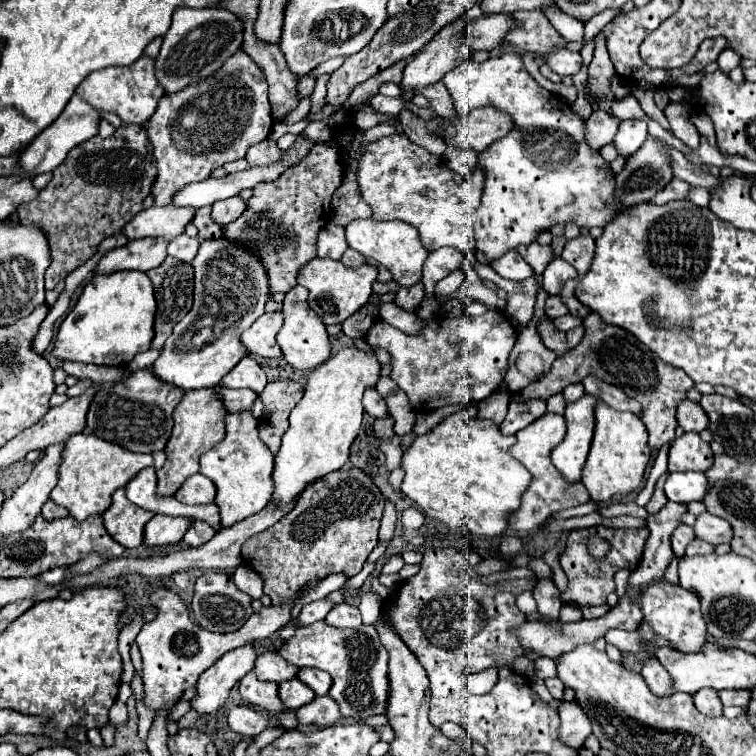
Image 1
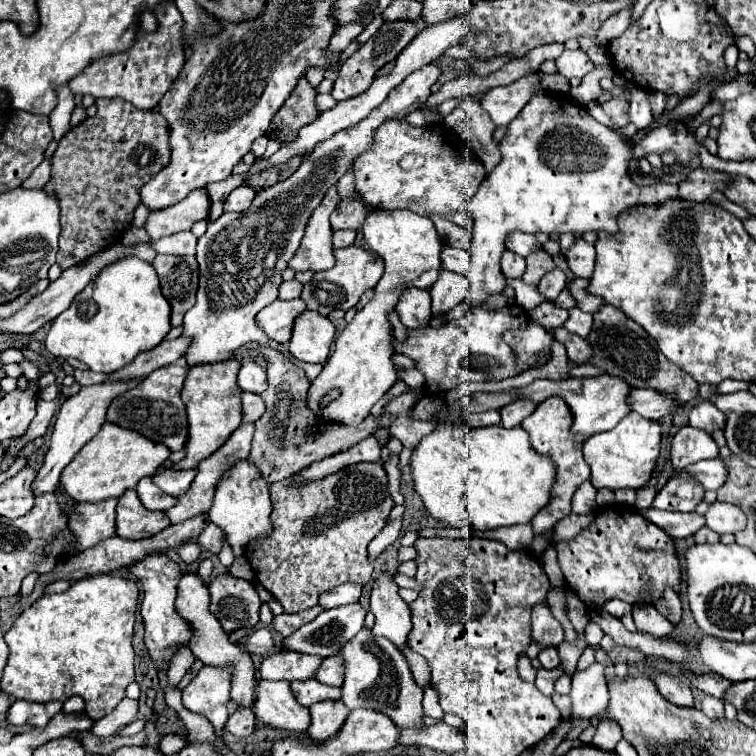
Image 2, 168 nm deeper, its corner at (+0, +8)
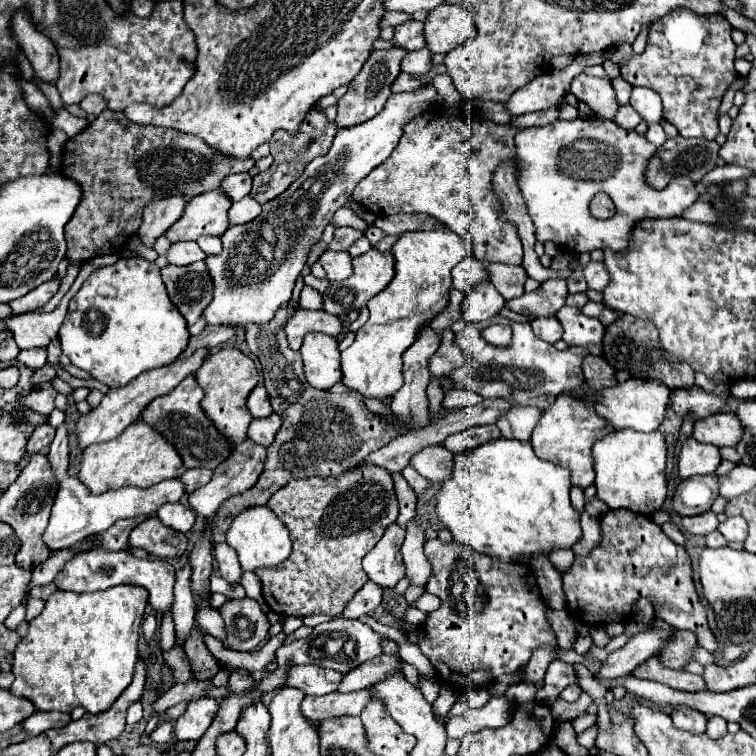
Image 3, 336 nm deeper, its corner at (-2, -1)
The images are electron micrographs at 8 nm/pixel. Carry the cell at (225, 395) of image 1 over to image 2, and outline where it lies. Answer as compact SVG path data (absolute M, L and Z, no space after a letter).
M242 392L242 414L244 414L244 422L256 422L262 414L264 414L264 402L258 394L250 394L250 392Z

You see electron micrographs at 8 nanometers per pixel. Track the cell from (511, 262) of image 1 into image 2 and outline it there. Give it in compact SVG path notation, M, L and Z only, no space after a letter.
M506 250L502 256L502 274L506 278L520 278L524 274L524 270L526 270L524 258Z

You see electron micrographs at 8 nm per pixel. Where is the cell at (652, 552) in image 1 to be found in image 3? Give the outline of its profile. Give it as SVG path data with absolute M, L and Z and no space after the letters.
M716 475L690 477L680 481L680 485L676 487L672 507L680 517L692 517L706 513L716 497Z

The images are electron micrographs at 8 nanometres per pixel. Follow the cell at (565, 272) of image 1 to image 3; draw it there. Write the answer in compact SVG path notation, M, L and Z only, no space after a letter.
M550 279L548 283L542 283L536 291L532 293L524 293L516 299L506 301L506 307L514 313L520 315L556 315L560 311L560 307L564 305L564 299L568 295L566 289L566 281L562 279Z

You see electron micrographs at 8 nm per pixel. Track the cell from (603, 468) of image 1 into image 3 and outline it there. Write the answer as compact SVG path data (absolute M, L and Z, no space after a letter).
M618 429L596 441L592 447L596 471L596 497L610 509L630 509L642 515L658 511L666 499L666 443L660 431L640 433L632 429Z

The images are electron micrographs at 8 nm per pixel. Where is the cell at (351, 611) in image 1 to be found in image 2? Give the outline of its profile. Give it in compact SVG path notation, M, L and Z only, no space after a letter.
M346 604L346 606L330 608L330 610L320 612L312 622L304 624L294 634L282 638L280 644L288 652L304 652L304 654L316 654L320 658L328 658L328 656L338 654L342 650L342 644L350 642L354 638L354 634L358 634L358 630L362 630L364 616L366 616L366 610L360 604Z

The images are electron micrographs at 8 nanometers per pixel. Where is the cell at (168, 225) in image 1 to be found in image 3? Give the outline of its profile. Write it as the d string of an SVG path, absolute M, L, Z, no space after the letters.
M208 191L192 197L186 203L184 215L164 233L170 243L196 241L200 235L220 237L228 229L230 199L220 191Z

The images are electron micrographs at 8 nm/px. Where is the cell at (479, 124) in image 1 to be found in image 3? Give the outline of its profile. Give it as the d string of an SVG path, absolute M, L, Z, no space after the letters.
M610 51L577 56L566 69L550 71L546 75L532 79L524 87L520 87L504 103L504 107L512 117L518 117L524 113L542 111L552 105L560 105L564 95L568 93L568 83L576 77L576 73L582 73L584 67L588 67L588 65L602 64L605 59L610 59Z

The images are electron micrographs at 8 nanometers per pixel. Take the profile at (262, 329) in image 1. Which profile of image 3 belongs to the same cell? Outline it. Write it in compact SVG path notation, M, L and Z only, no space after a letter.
M296 309L288 317L288 321L284 325L284 331L286 331L286 337L288 337L290 349L298 351L300 343L302 343L302 337L308 331L320 331L320 333L336 337L340 333L340 325L342 325L342 321L338 317L334 317L334 315L328 315L326 311Z

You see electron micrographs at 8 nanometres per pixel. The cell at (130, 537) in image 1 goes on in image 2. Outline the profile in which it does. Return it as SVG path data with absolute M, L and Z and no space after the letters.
M126 490L118 498L116 508L116 526L118 536L128 540L144 540L162 532L170 526L170 520L164 512L150 512L142 506L136 490Z

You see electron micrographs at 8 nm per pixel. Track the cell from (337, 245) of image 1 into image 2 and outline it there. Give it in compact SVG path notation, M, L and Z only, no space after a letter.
M336 230L334 232L334 248L346 248L356 242L354 230Z

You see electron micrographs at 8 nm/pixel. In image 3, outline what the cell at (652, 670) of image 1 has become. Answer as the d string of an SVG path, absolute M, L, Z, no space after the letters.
M674 707L670 717L678 729L684 729L690 733L704 733L706 731L706 715L696 709Z

